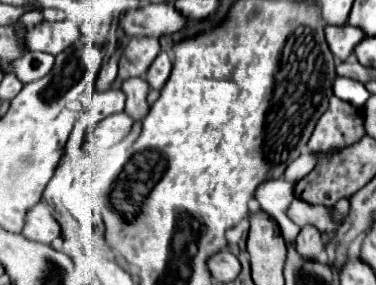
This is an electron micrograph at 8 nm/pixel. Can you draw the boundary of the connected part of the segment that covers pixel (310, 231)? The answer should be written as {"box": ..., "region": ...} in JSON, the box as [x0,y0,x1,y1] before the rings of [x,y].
{"box":[296,224,324,260],"region":[[[312,224],[302,226],[300,234],[296,236],[296,248],[302,256],[316,260],[318,254],[324,250],[324,240],[322,240],[322,234],[318,232],[318,228]]]}

